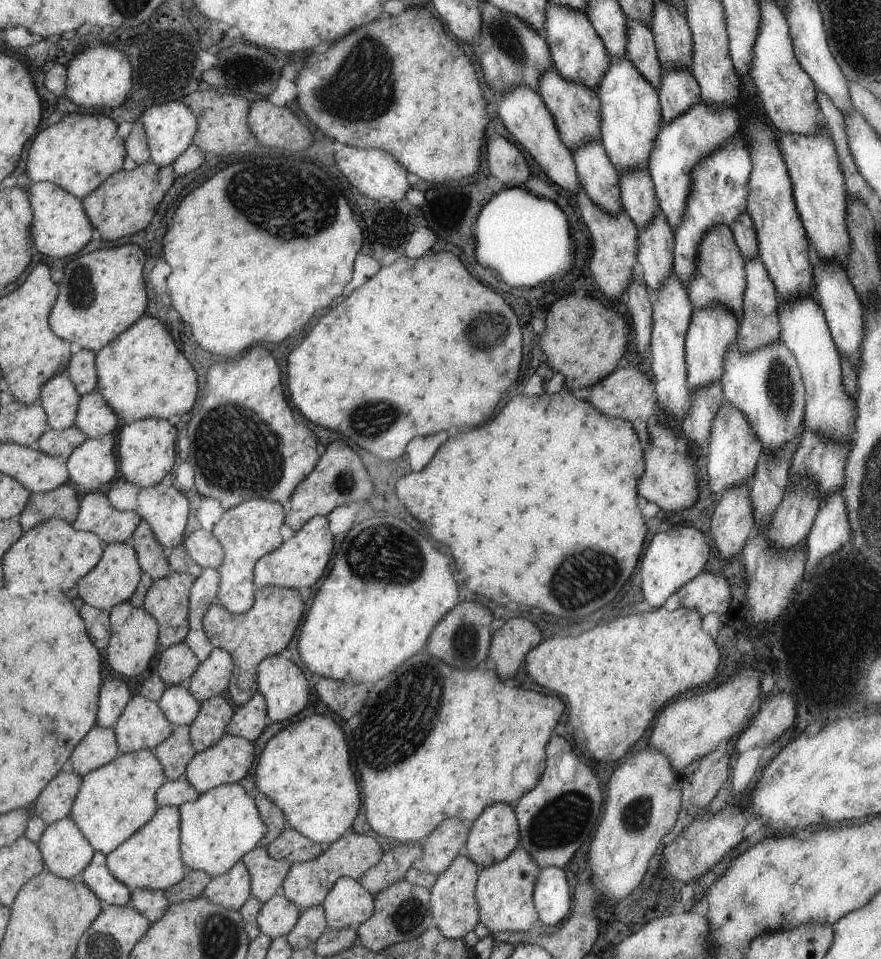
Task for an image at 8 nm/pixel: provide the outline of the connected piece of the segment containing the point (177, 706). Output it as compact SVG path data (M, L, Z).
M185 684L168 686L157 706L173 726L190 726L200 710L200 703L189 694Z

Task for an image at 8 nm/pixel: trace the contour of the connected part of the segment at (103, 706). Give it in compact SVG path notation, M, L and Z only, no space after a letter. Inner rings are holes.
M123 680L102 682L98 694L95 725L100 728L114 727L129 698L129 690Z

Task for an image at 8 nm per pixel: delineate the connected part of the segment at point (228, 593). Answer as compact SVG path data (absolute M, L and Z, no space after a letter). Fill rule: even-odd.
M265 499L244 500L237 506L225 509L221 518L213 525L210 533L223 546L224 558L219 572L217 604L231 614L247 612L253 605L256 587L253 585L255 562L277 549L283 542L279 535L279 526L284 523L281 503Z

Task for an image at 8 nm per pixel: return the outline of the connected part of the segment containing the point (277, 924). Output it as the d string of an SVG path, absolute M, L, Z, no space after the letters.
M278 891L261 906L255 923L260 933L267 934L271 939L285 937L297 923L300 912L293 902L286 900Z

